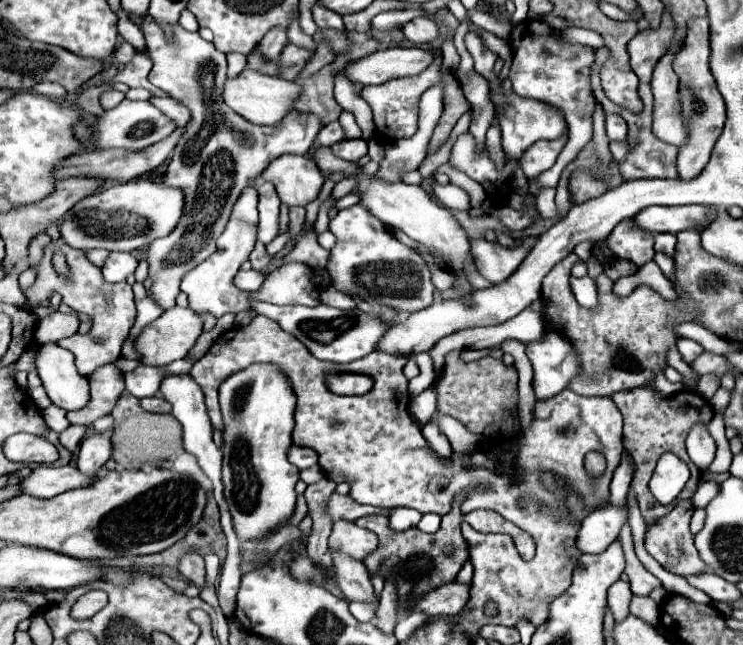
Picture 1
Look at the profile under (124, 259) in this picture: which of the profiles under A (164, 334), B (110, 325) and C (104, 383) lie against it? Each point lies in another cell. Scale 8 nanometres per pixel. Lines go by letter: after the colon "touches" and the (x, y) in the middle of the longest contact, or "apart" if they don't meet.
A: apart
B: touches (110, 282)
C: apart

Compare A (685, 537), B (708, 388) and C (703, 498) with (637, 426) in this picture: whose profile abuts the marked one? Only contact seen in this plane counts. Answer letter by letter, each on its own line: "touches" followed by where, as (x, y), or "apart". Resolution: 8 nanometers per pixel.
A: touches (663, 516)
B: touches (701, 396)
C: touches (695, 490)

